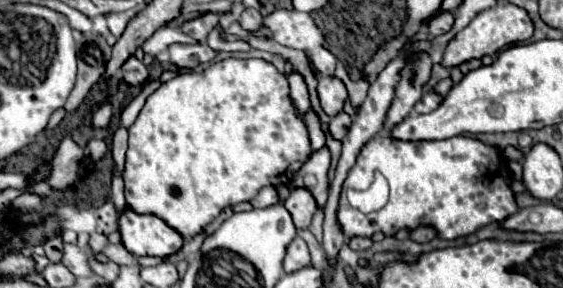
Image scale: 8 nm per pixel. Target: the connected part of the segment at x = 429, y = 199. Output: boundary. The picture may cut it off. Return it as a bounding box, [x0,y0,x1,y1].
[338,136,518,240]

